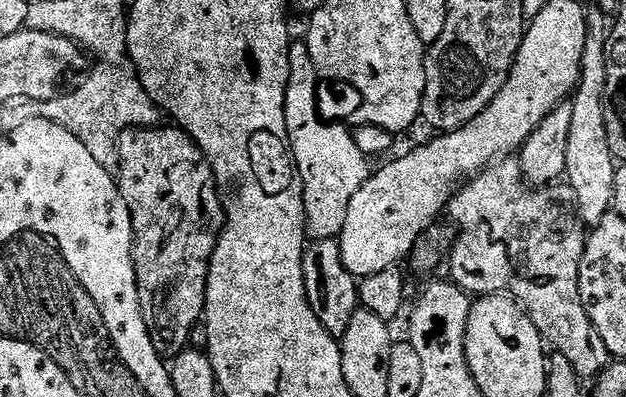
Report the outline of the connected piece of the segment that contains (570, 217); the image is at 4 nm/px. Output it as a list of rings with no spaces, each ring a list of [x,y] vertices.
[[[504,157],[467,180],[453,194],[446,211],[449,216],[452,214],[456,218],[454,223],[458,228],[450,256],[451,282],[457,283],[461,289],[476,297],[507,293],[523,307],[541,336],[551,346],[553,343],[558,354],[566,357],[570,365],[574,365],[574,373],[578,373],[581,380],[595,380],[608,366],[610,356],[606,341],[598,337],[598,329],[594,329],[594,321],[590,321],[582,305],[578,289],[586,224],[576,210],[572,188],[567,185],[551,185],[533,189],[525,182],[519,162],[515,158]]]

